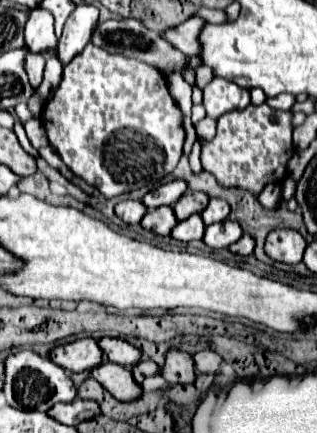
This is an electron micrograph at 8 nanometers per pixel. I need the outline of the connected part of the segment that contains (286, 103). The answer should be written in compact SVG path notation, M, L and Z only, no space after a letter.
M278 95L278 97L266 99L266 103L272 109L286 109L286 111L290 111L294 107L294 103L296 103L296 97L294 95Z

